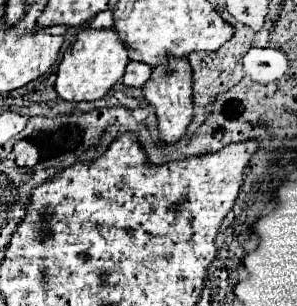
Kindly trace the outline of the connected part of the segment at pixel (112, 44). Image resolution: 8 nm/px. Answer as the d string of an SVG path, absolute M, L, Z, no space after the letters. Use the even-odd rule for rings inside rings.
M83 29L63 53L57 69L55 91L61 99L71 103L103 99L109 89L123 77L127 63L127 49L123 47L119 35L115 35L113 29Z

